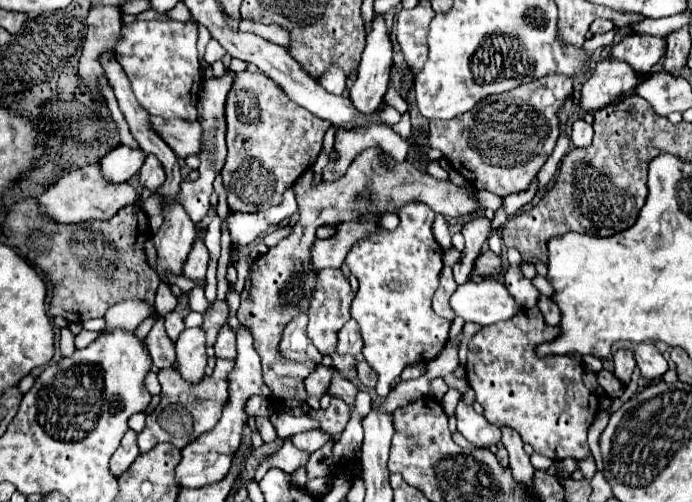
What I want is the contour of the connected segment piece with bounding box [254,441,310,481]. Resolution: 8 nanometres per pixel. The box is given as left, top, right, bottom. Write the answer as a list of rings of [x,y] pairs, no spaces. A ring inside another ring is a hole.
[[[284,441],[278,451],[274,451],[266,461],[262,461],[262,463],[258,465],[254,479],[260,481],[260,479],[264,477],[264,473],[266,473],[268,469],[272,469],[272,467],[278,467],[278,469],[282,469],[282,471],[286,471],[286,473],[292,473],[294,469],[304,467],[306,461],[308,461],[308,457],[310,457],[308,453],[302,453],[302,451],[298,451],[290,441]]]

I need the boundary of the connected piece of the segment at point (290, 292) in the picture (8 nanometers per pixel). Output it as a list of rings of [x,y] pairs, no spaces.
[[[376,147],[362,151],[348,167],[346,175],[342,175],[338,181],[320,181],[312,189],[312,179],[314,173],[306,171],[294,185],[300,207],[300,219],[286,239],[282,239],[276,247],[268,249],[268,253],[264,253],[252,263],[242,291],[242,303],[236,311],[238,321],[254,337],[254,349],[262,359],[264,383],[272,389],[272,399],[276,401],[282,401],[292,395],[306,401],[304,379],[316,367],[314,363],[286,363],[286,359],[278,355],[278,339],[282,337],[284,327],[296,315],[308,313],[310,309],[310,299],[316,285],[316,269],[310,261],[310,249],[316,241],[316,229],[320,225],[356,221],[364,215],[380,217],[384,213],[396,213],[402,205],[410,201],[422,201],[428,207],[432,207],[432,211],[442,213],[444,217],[468,215],[478,209],[478,203],[468,195],[470,189],[456,187],[452,181],[436,181],[432,175],[418,171],[414,165],[406,161],[398,165],[392,159],[386,159],[386,155],[382,155]]]

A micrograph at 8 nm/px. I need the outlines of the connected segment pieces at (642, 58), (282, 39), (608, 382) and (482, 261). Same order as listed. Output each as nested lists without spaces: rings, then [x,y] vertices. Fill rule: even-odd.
[[[628,35],[618,45],[614,45],[608,53],[608,59],[628,63],[638,75],[648,73],[652,65],[664,55],[666,41],[662,37],[652,35]]]
[[[240,21],[240,31],[256,33],[256,35],[260,35],[268,41],[274,41],[282,47],[288,45],[288,33],[282,27],[264,27],[264,25],[258,25],[258,23],[252,23],[252,21]]]
[[[602,369],[600,373],[596,373],[596,377],[598,377],[598,385],[600,385],[608,395],[612,395],[612,393],[616,393],[616,391],[622,389],[622,383],[618,383],[618,379],[616,379],[610,371],[606,371],[606,369]]]
[[[492,251],[480,253],[476,263],[474,263],[474,271],[472,275],[480,275],[480,277],[490,277],[490,275],[498,275],[502,269],[500,263],[500,255],[494,255]]]

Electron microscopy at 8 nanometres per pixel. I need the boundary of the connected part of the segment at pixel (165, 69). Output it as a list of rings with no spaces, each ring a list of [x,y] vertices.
[[[172,19],[134,21],[122,27],[122,39],[116,49],[116,61],[126,71],[132,91],[142,107],[150,115],[176,117],[184,121],[198,121],[198,89],[200,89],[200,65],[198,65],[198,27],[196,23],[180,23]]]

